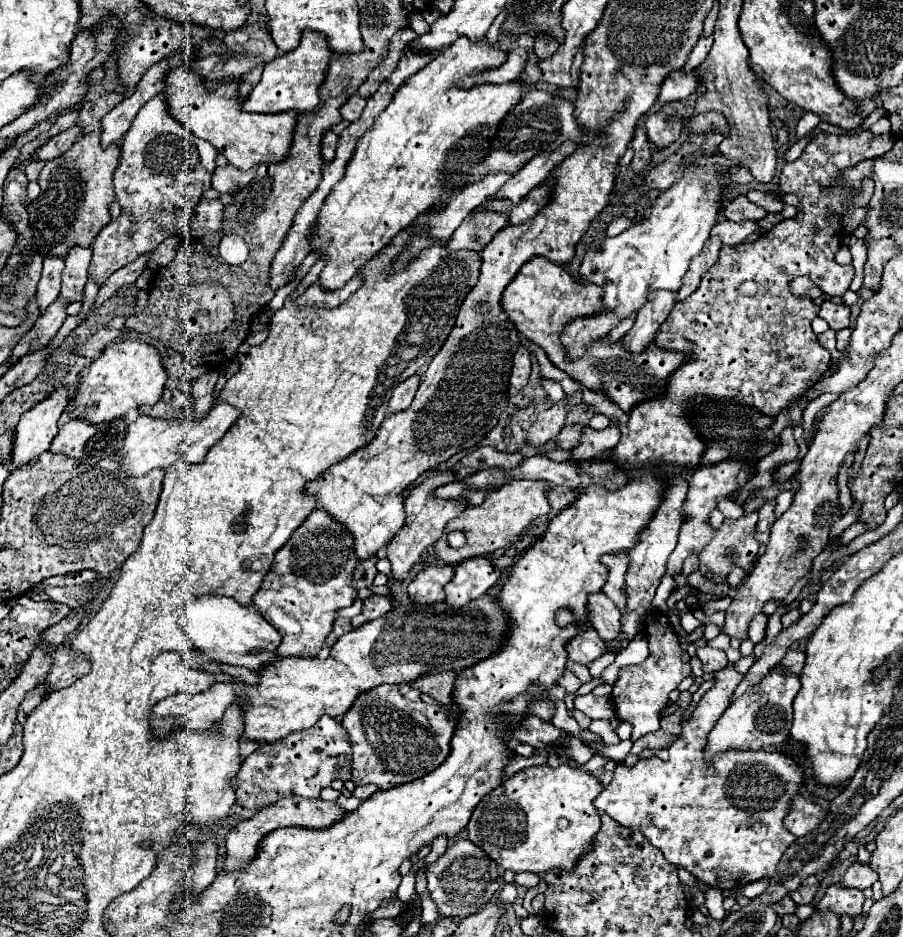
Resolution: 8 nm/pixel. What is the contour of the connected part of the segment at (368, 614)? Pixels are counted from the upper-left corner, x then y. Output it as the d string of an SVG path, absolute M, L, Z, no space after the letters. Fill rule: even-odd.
M372 595L368 599L364 599L364 609L358 617L352 619L352 627L358 629L360 625L372 621L372 619L378 619L382 617L384 613L388 613L392 609L392 601L390 597L382 597L382 595Z

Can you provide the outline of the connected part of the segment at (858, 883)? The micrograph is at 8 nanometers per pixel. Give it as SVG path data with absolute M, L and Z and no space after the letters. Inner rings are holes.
M852 863L846 869L846 875L842 879L844 887L856 887L856 889L866 889L872 883L876 883L876 873L872 873L868 863Z

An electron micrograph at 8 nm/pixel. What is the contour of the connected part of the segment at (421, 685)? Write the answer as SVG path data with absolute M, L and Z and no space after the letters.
M430 673L420 677L416 683L412 683L412 687L420 689L422 693L428 693L442 705L452 705L454 703L452 691L454 691L456 677L458 673Z

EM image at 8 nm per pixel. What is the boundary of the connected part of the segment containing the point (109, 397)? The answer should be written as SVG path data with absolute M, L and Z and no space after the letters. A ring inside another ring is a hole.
M126 339L114 343L106 347L96 361L92 361L88 375L78 381L78 387L70 397L70 415L92 423L124 417L134 407L154 405L162 397L166 377L168 375L162 367L160 353L156 347L140 339Z

